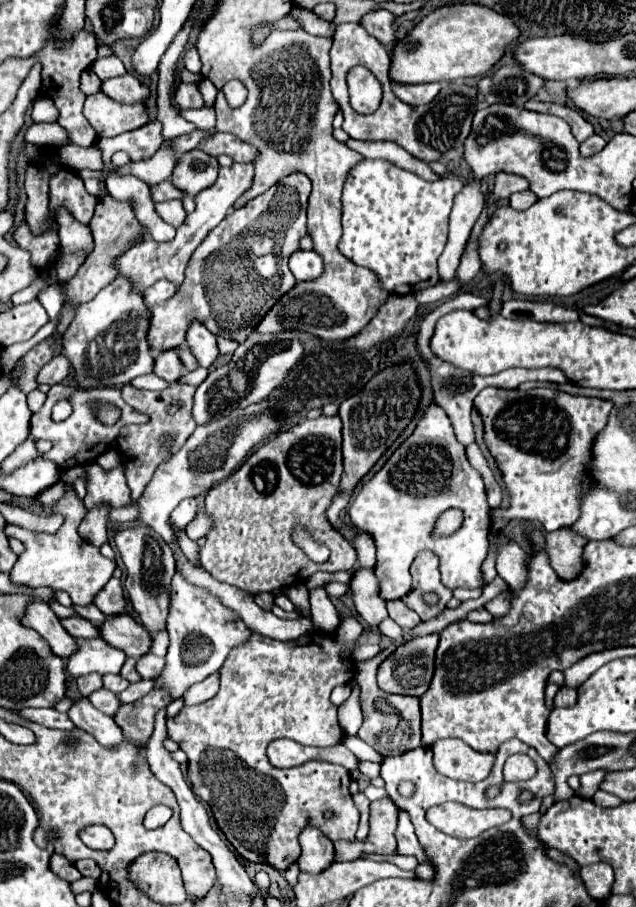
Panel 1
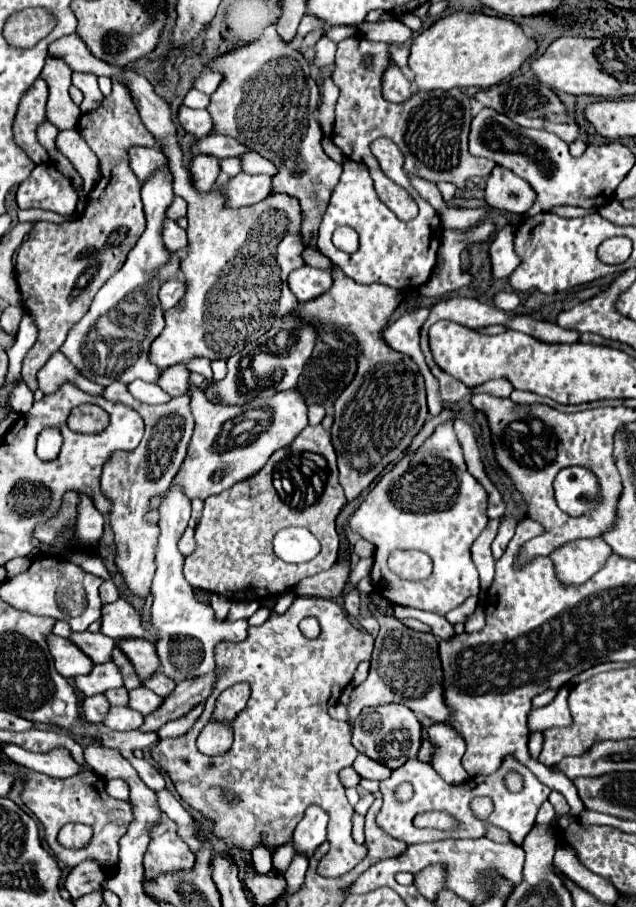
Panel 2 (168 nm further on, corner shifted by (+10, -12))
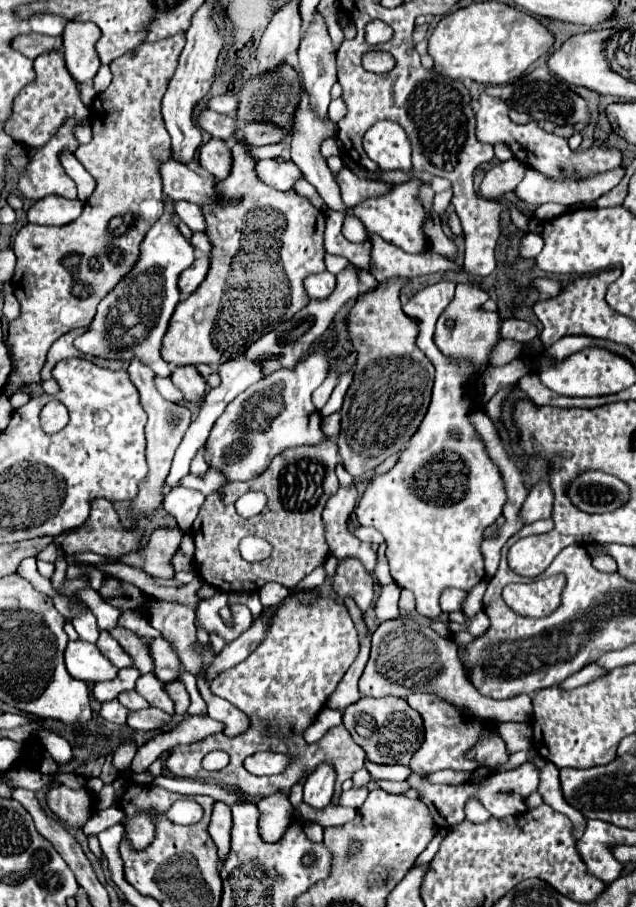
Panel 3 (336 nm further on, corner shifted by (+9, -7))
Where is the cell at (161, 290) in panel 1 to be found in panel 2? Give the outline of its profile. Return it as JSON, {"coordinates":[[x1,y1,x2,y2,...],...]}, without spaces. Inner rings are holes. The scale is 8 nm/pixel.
{"coordinates":[[178,276,178,280,168,280,162,288,160,288,160,302,164,306,164,310,176,306,180,302,180,298,186,292,186,282,182,276]]}

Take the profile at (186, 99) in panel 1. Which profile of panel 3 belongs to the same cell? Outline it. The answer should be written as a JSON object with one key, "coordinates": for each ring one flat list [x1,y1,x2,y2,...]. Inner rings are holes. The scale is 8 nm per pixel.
{"coordinates":[[203,109,199,119,197,119,199,127,205,129,211,137,215,139,223,139,223,141,229,141,233,137,233,131,237,127,237,121,235,117,229,117,229,115,221,115,221,113,215,113,211,109]]}

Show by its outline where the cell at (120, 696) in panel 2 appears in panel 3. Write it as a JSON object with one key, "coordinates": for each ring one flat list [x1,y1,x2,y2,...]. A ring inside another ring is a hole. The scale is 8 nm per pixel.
{"coordinates":[[123,691,117,699,119,699,119,703,125,705,129,711,137,711,137,709,149,707,149,703,147,703,137,691]]}

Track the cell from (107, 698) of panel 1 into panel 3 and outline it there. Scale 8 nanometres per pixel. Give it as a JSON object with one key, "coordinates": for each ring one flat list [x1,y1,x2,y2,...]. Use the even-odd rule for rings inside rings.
{"coordinates":[[141,709,141,711,131,711,127,717,127,725,131,729,141,729,141,731,151,731,151,729,161,729,165,723,171,721,171,715,161,711,161,709]]}

